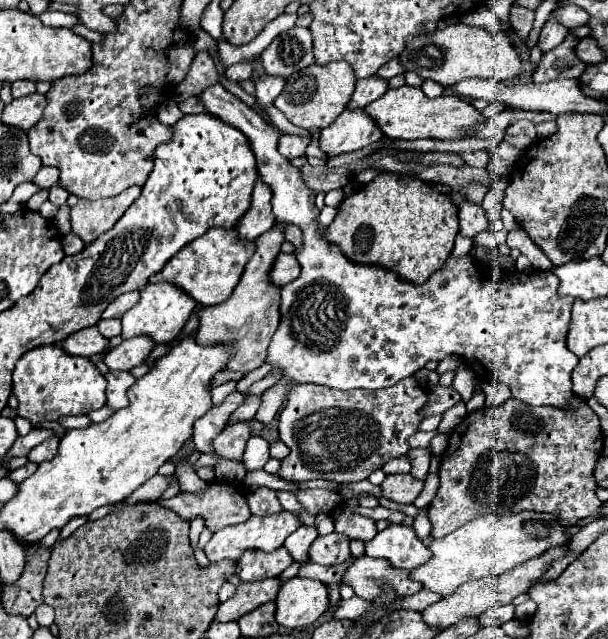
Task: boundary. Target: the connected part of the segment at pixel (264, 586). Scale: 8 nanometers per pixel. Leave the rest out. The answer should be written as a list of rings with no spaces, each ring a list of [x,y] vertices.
[[[264,578],[258,582],[242,582],[236,590],[236,596],[222,602],[216,614],[216,620],[230,622],[238,620],[242,614],[262,606],[264,602],[276,600],[276,594],[282,586],[280,578]]]

